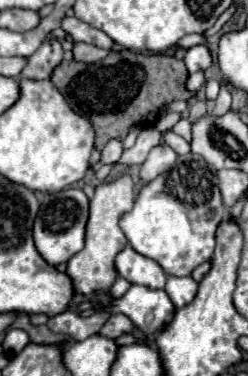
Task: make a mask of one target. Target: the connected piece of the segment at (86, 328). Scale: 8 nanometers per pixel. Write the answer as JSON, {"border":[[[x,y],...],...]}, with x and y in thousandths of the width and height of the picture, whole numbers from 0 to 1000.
{"border":[[[258,827],[258,832],[234,832],[226,843],[202,843],[185,864],[218,886],[266,886],[298,907],[339,907],[363,891],[387,891],[403,880],[403,864],[419,864],[435,843],[444,832],[427,827],[387,827],[363,843],[315,843],[306,827]]]}

